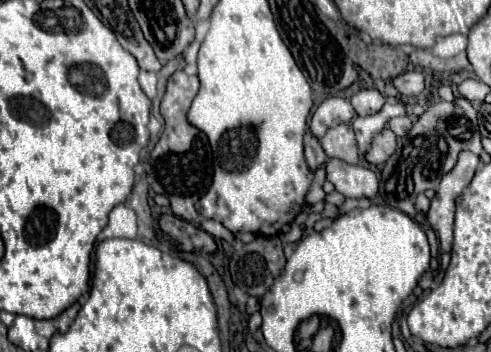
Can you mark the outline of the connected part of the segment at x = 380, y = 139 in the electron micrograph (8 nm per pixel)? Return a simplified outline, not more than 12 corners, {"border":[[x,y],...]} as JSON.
{"border":[[384,128],[372,140],[364,160],[382,166],[396,150],[396,134]]}

